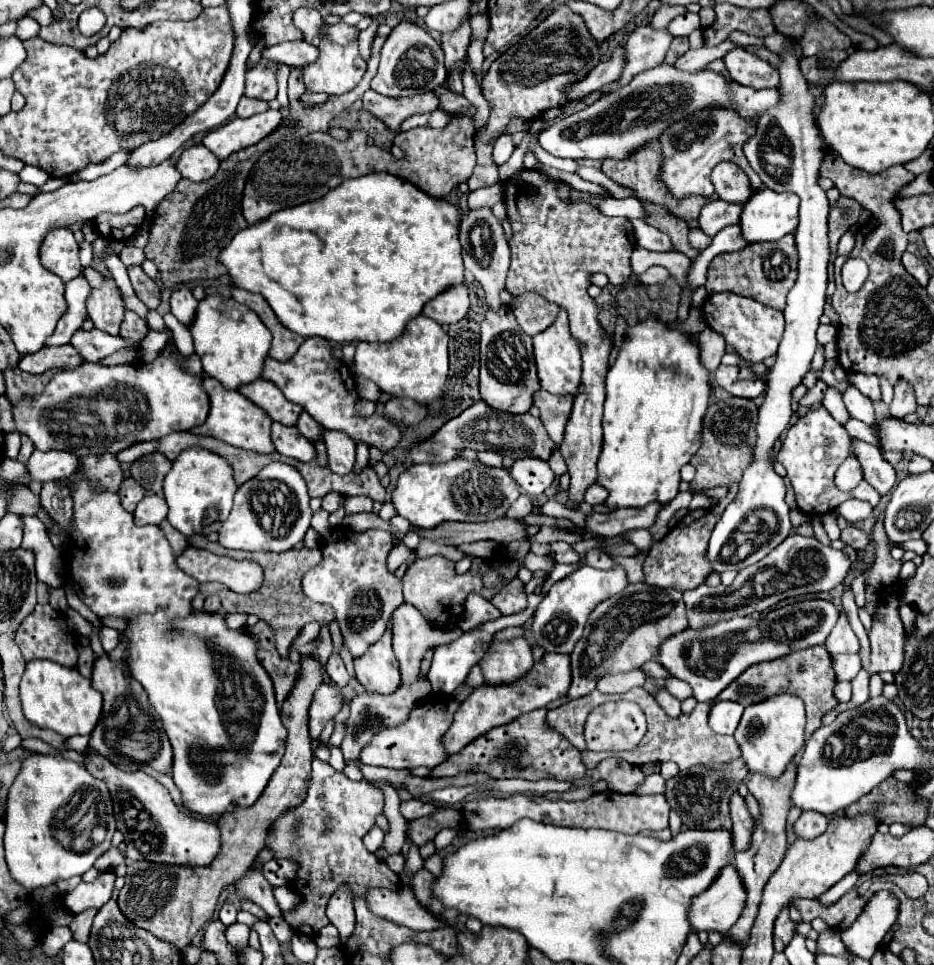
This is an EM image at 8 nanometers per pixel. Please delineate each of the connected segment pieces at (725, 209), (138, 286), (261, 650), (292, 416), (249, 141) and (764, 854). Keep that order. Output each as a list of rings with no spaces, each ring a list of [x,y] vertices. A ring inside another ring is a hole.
[[[711,199],[711,201],[707,201],[707,205],[701,209],[699,225],[701,225],[701,231],[703,231],[705,235],[713,237],[713,235],[717,235],[723,227],[739,223],[739,215],[741,215],[741,205],[731,205],[731,203],[727,203],[727,201]]]
[[[129,267],[129,277],[133,283],[133,289],[137,293],[137,297],[149,307],[149,309],[157,309],[161,303],[161,287],[141,269],[141,267]]]
[[[259,621],[255,627],[249,627],[247,633],[257,641],[257,659],[261,659],[261,665],[269,673],[275,689],[275,699],[281,707],[285,697],[289,697],[289,689],[293,687],[293,681],[297,681],[301,667],[289,659],[279,657],[273,643],[273,631],[265,621]]]
[[[257,379],[249,385],[243,385],[239,389],[239,393],[245,395],[247,399],[251,399],[255,405],[259,405],[273,421],[287,425],[287,427],[295,427],[297,417],[303,413],[301,405],[291,403],[277,385],[273,385],[271,381],[265,381],[265,379]]]
[[[273,109],[253,115],[249,119],[237,117],[225,123],[223,127],[207,133],[203,143],[213,155],[217,155],[223,161],[231,153],[237,153],[245,147],[251,147],[263,141],[269,133],[273,133],[273,129],[277,129],[277,125],[281,125],[281,121],[283,121],[281,111],[273,111]]]
[[[795,761],[789,763],[789,769],[785,769],[785,773],[777,779],[771,779],[771,777],[765,777],[765,775],[751,775],[751,779],[747,781],[747,789],[749,793],[757,799],[759,807],[761,807],[761,821],[755,823],[755,831],[753,831],[753,843],[751,843],[751,849],[749,851],[743,851],[743,853],[735,853],[735,865],[737,865],[737,871],[739,875],[743,877],[745,881],[745,891],[747,891],[747,903],[745,903],[745,909],[739,917],[739,921],[733,925],[729,937],[733,937],[735,941],[739,943],[745,943],[749,939],[749,931],[753,927],[753,921],[755,921],[755,915],[757,915],[757,909],[759,909],[759,903],[761,903],[761,895],[763,895],[763,887],[765,883],[769,881],[769,877],[773,875],[773,871],[781,865],[783,857],[785,857],[785,851],[787,851],[787,841],[785,841],[785,817],[787,817],[787,811],[791,807],[789,803],[789,795],[791,795],[791,789],[795,785]]]

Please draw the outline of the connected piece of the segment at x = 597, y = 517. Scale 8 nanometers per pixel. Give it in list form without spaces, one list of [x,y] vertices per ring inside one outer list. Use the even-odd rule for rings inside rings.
[[[649,503],[641,509],[617,509],[613,513],[593,513],[587,517],[587,535],[603,535],[615,537],[631,529],[649,529],[655,523],[655,515],[661,505]]]

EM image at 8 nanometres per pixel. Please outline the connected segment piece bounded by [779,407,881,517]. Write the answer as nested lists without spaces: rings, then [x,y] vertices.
[[[825,407],[809,411],[805,417],[799,417],[799,421],[793,427],[787,429],[785,443],[779,451],[779,463],[787,469],[787,477],[795,489],[797,505],[803,513],[817,517],[817,515],[833,511],[847,499],[861,499],[861,501],[867,501],[871,507],[879,505],[881,501],[879,493],[865,481],[857,485],[855,491],[849,491],[849,493],[841,493],[835,487],[833,477],[835,477],[837,467],[845,461],[845,455],[849,453],[849,445],[851,445],[851,437],[829,415]]]

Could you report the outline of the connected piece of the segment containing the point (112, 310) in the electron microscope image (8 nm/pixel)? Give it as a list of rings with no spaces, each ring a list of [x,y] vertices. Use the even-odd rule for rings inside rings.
[[[93,259],[91,267],[103,275],[103,283],[101,287],[91,289],[91,295],[87,297],[89,319],[93,321],[95,329],[101,329],[105,333],[119,333],[119,325],[125,313],[119,289],[103,261]]]

